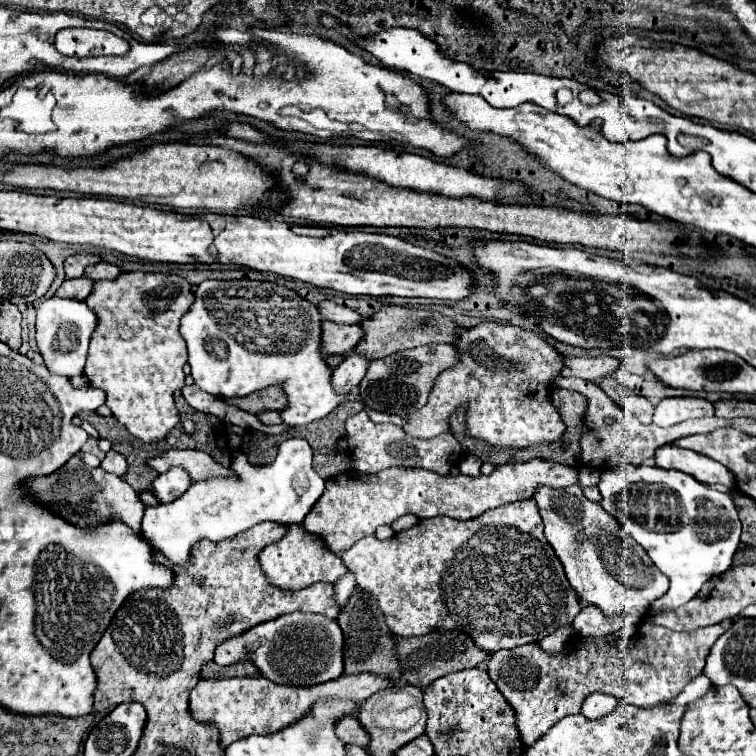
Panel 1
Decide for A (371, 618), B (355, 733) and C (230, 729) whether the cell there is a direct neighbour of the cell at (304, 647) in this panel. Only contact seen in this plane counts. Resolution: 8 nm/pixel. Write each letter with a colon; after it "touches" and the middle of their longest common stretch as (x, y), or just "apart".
A: touches (342, 645)
B: apart
C: touches (298, 685)

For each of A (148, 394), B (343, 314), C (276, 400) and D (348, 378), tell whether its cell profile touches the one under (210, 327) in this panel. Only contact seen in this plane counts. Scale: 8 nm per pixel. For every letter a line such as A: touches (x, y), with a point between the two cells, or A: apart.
A: touches (179, 326)
B: touches (318, 312)
C: touches (264, 388)
D: touches (334, 391)

